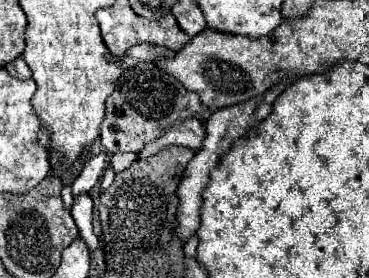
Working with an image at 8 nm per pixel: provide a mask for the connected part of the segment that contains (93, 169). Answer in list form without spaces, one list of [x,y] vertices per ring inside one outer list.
[[[100,153],[100,155],[94,155],[82,169],[82,173],[76,177],[76,181],[72,183],[72,195],[78,197],[82,193],[88,193],[102,177],[104,173],[104,167],[106,167],[106,153]]]

